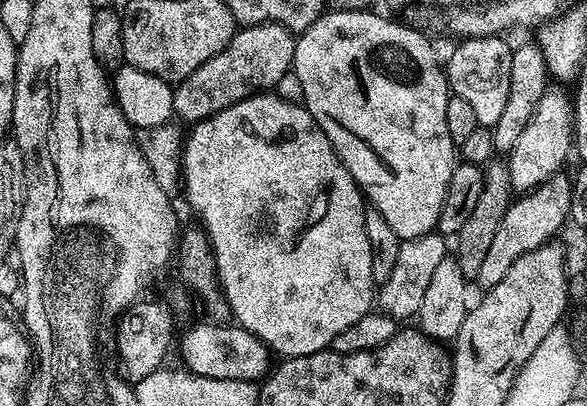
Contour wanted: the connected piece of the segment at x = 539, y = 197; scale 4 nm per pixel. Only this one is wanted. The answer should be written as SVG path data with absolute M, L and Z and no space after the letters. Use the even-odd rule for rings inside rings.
M557 174L536 189L529 190L511 201L496 232L489 235L487 255L484 256L483 263L480 264L480 269L474 279L475 283L481 287L480 289L487 290L495 287L519 256L528 251L534 251L536 247L545 245L553 239L551 237L559 230L563 222L565 224L569 215L570 184L571 179L567 175L564 177L564 174Z

